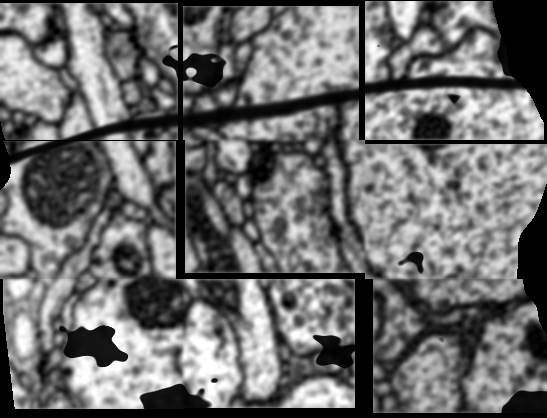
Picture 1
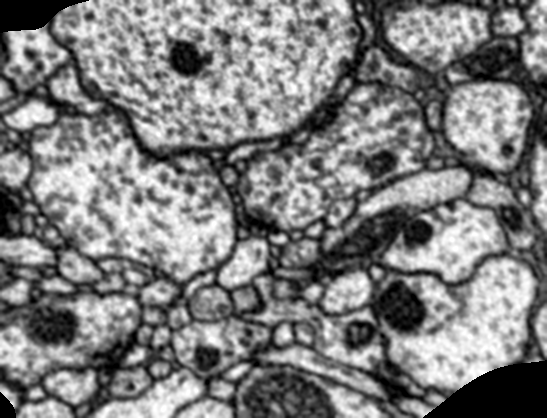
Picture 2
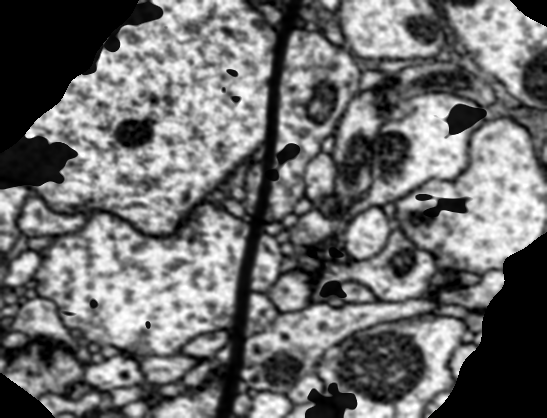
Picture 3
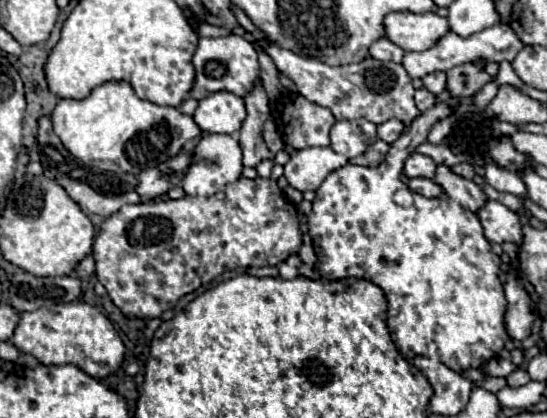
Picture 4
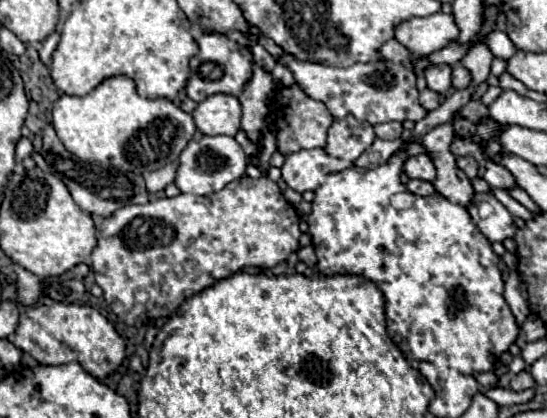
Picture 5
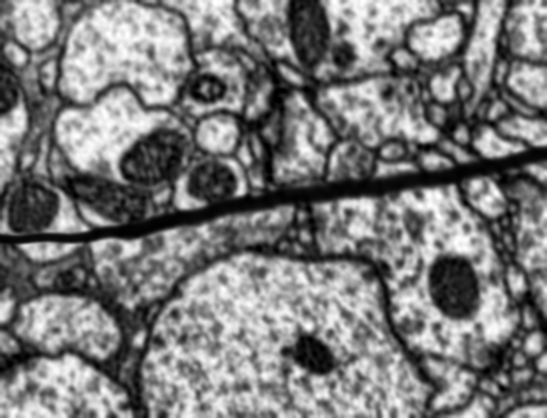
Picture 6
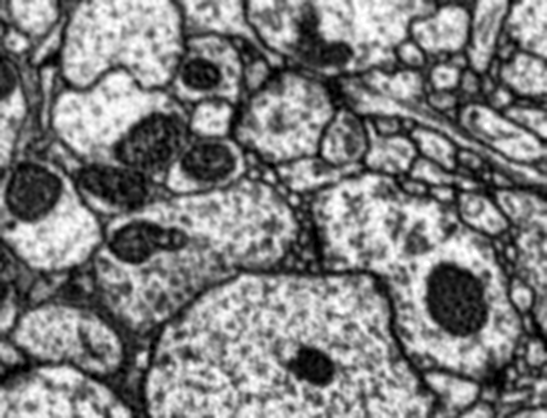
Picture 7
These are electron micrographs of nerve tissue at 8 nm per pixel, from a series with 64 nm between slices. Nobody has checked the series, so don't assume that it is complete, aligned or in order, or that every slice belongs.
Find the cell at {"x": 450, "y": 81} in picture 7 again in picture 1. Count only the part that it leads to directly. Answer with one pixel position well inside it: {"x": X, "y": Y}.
{"x": 132, "y": 93}

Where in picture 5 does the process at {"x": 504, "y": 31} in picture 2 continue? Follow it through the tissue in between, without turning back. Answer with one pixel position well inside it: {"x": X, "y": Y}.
{"x": 4, "y": 321}

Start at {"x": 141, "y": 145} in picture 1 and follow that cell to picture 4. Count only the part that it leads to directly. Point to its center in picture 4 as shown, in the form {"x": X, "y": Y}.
{"x": 373, "y": 90}

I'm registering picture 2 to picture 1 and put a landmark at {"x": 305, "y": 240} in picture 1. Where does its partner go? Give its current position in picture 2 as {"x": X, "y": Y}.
{"x": 317, "y": 171}

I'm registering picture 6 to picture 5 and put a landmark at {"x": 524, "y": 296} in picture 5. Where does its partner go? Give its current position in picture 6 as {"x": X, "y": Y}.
{"x": 522, "y": 283}

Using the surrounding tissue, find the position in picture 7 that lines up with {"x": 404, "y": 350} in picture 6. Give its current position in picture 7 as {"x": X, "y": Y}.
{"x": 405, "y": 360}

